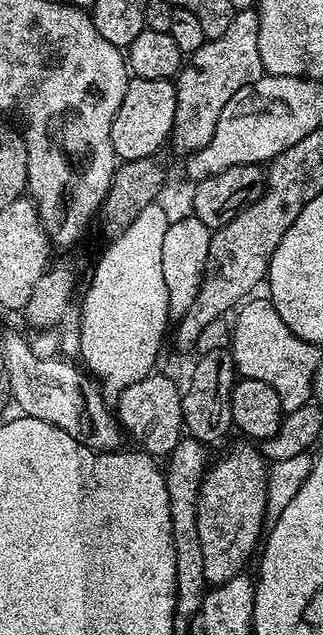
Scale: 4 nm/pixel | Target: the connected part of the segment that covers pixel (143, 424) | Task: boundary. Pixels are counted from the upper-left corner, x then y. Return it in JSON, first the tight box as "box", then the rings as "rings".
{"box":[115,372,184,458],"rings":[[[153,372],[145,376],[138,383],[132,383],[121,390],[115,407],[115,415],[122,427],[137,438],[141,438],[140,447],[155,458],[168,457],[180,442],[184,433],[182,418],[182,389],[178,384],[167,378],[161,372]]]}

